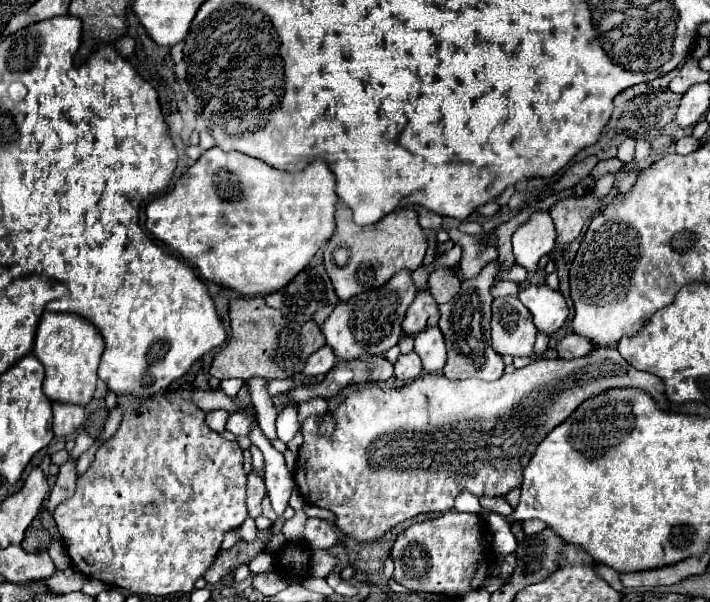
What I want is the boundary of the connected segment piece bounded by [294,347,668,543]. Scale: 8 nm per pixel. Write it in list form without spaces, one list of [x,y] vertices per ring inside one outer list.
[[[602,347],[602,349],[594,349],[590,355],[586,357],[580,357],[580,359],[572,359],[572,361],[566,361],[566,359],[536,359],[532,361],[530,365],[522,367],[522,369],[516,369],[514,373],[510,375],[502,375],[498,381],[482,381],[482,379],[466,379],[466,381],[452,381],[452,379],[446,379],[444,375],[420,375],[418,379],[406,383],[404,387],[396,387],[396,389],[380,389],[380,387],[366,387],[362,391],[354,391],[346,397],[346,401],[332,413],[334,419],[336,419],[336,429],[332,433],[332,437],[320,437],[316,433],[316,417],[308,417],[304,423],[302,423],[302,435],[304,435],[304,443],[300,445],[298,449],[298,463],[296,463],[296,469],[294,469],[294,481],[296,481],[296,487],[300,491],[300,495],[304,497],[306,503],[310,505],[316,505],[316,507],[322,507],[322,509],[328,509],[330,513],[334,513],[336,517],[336,527],[346,533],[348,537],[354,537],[356,541],[362,541],[362,543],[370,543],[370,541],[376,541],[380,539],[386,531],[394,529],[398,523],[406,521],[406,519],[412,519],[420,513],[444,513],[444,511],[450,511],[454,509],[454,499],[462,493],[462,491],[468,491],[476,497],[504,497],[508,495],[512,489],[520,487],[522,485],[522,467],[530,461],[530,457],[534,455],[538,443],[542,443],[542,439],[554,429],[558,427],[566,417],[570,417],[570,413],[580,405],[584,403],[586,399],[598,395],[600,391],[606,391],[606,389],[614,389],[614,387],[638,387],[638,389],[644,389],[650,397],[656,399],[658,407],[664,409],[668,405],[666,397],[664,397],[664,385],[660,379],[656,379],[654,375],[650,373],[642,373],[634,367],[630,367],[622,355],[618,353],[616,347]]]

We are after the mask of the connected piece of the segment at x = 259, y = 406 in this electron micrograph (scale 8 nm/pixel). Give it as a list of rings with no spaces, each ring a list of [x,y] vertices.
[[[254,377],[246,381],[248,385],[248,393],[250,393],[250,403],[256,411],[258,417],[258,425],[264,431],[264,435],[272,441],[276,439],[276,417],[278,417],[278,409],[272,403],[272,397],[268,395],[268,379],[262,377]]]

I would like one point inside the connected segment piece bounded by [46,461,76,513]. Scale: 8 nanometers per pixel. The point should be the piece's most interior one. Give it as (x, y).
(64, 489)

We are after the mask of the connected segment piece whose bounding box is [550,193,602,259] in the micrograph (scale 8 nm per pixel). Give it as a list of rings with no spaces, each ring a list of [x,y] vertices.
[[[586,193],[582,197],[568,197],[552,207],[550,215],[554,219],[556,233],[558,233],[556,247],[550,253],[552,259],[556,257],[556,251],[570,245],[582,233],[582,229],[592,219],[592,215],[600,211],[600,203],[602,201],[598,201],[590,193]]]

